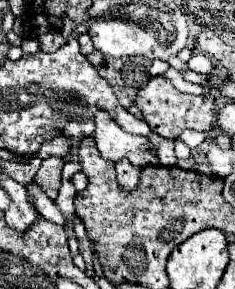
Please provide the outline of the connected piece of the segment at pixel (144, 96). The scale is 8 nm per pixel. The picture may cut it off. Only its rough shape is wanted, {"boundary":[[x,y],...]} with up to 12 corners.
{"boundary":[[153,77],[135,99],[165,139],[209,131],[215,101]]}

